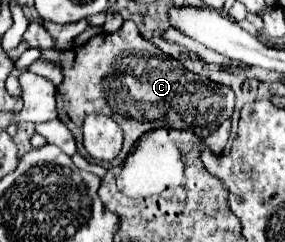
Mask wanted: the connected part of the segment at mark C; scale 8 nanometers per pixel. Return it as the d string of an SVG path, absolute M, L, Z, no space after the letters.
M125 20L123 28L113 34L97 34L85 46L77 46L67 52L41 49L41 57L59 62L63 68L63 82L57 88L57 112L59 120L75 136L81 156L85 154L81 144L81 124L87 114L99 112L113 116L113 120L123 128L123 148L117 158L99 162L103 168L119 166L125 154L133 148L135 140L149 130L171 126L177 130L189 130L197 136L209 136L233 114L235 92L229 86L203 78L187 70L173 56L163 54L151 40L139 34L133 20Z

